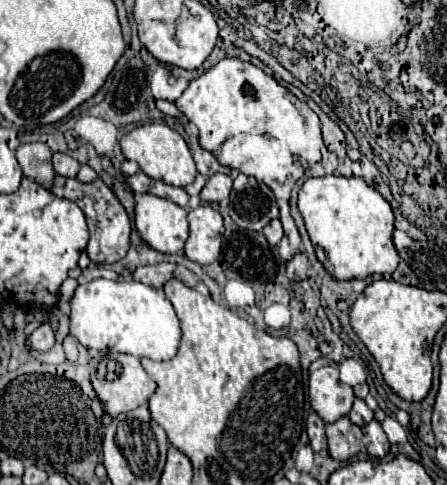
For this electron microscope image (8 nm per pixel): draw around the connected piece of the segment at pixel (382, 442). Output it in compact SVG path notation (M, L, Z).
M377 420L363 426L363 444L365 444L367 452L375 458L383 458L389 452L389 440Z

